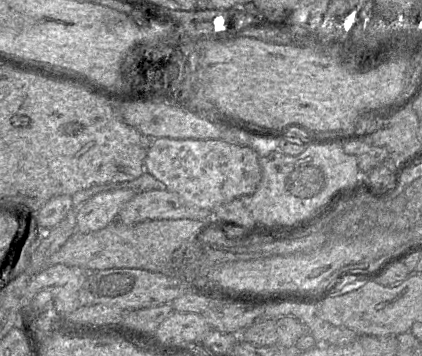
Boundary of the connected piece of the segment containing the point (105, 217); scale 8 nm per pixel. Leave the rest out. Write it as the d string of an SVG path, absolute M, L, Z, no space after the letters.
M131 189L101 192L77 208L76 233L101 230L117 220L121 207L136 193Z

